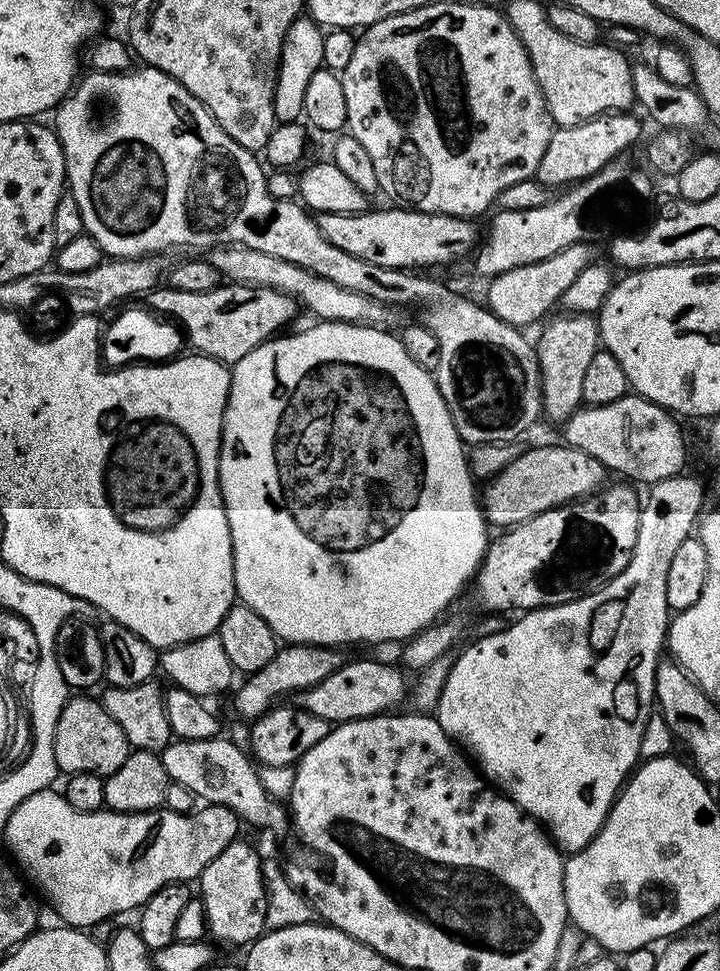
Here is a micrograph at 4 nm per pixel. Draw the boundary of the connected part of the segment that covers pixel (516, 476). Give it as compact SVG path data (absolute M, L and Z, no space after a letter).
M563 442L544 444L541 448L525 447L514 462L507 464L482 488L484 518L497 529L508 530L532 520L551 508L570 504L605 487L606 469L598 458L590 458L586 450L570 448Z

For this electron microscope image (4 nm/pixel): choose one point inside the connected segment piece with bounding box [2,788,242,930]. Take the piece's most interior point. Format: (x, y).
(92, 866)

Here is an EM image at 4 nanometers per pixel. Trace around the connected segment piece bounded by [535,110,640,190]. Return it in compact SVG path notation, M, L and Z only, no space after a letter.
M628 110L610 112L596 116L593 120L583 120L574 126L557 127L550 138L550 146L546 146L546 154L542 154L542 162L538 162L535 179L549 190L558 190L598 174L620 158L616 156L622 155L639 138L640 124L632 114Z

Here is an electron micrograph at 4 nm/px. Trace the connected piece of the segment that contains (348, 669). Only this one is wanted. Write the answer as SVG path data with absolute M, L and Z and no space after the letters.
M349 659L341 668L334 670L330 678L322 678L318 686L299 693L299 707L305 708L310 714L318 714L318 718L330 726L391 713L395 704L406 700L410 688L405 669L393 664L383 664L380 660Z

